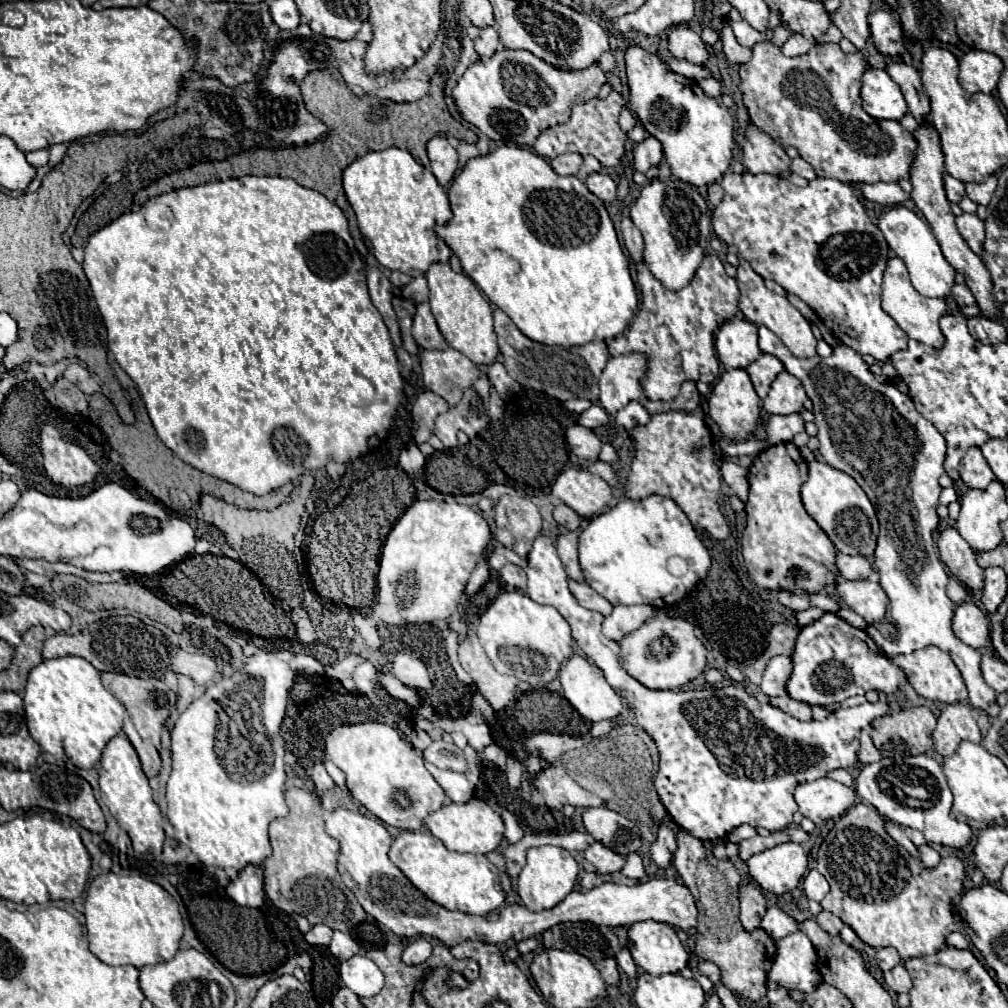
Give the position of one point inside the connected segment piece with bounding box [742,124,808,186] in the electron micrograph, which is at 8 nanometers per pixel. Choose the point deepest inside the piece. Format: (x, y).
(760, 154)

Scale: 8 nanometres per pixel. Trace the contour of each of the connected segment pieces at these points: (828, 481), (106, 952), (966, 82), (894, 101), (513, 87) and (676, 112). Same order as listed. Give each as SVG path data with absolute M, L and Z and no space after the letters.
M814 460L808 464L808 480L802 484L800 494L806 512L818 522L818 526L826 532L838 552L874 560L874 548L878 538L876 512L874 506L868 502L866 492L856 484L852 476Z
M114 872L96 876L86 888L84 916L90 952L110 966L132 964L142 968L170 960L178 952L184 934L176 900L156 882L142 876L118 876Z
M970 50L960 60L960 84L966 92L984 92L990 94L996 84L998 76L1002 74L1002 60L990 52Z
M870 68L862 76L862 100L864 110L878 120L900 120L908 112L898 84L888 76L886 70Z
M500 48L492 58L480 60L464 72L452 98L462 118L494 142L532 146L542 130L568 122L574 104L596 98L604 82L606 74L598 64L582 72L558 72L526 50Z
M628 46L624 54L630 88L628 108L636 114L650 136L662 144L670 172L692 186L720 182L726 174L734 146L734 118L728 108L710 98L702 88L668 68L668 64L640 46Z

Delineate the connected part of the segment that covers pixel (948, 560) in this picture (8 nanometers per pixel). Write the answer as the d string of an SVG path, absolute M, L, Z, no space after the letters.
M946 528L938 534L938 552L950 572L974 592L982 590L982 568L976 564L976 554L956 528Z

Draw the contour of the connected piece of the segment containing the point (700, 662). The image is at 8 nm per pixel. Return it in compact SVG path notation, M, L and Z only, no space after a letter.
M658 612L642 628L626 634L618 644L622 668L650 690L676 690L698 678L706 668L706 648L694 636L692 624L682 618L670 618L664 612Z

